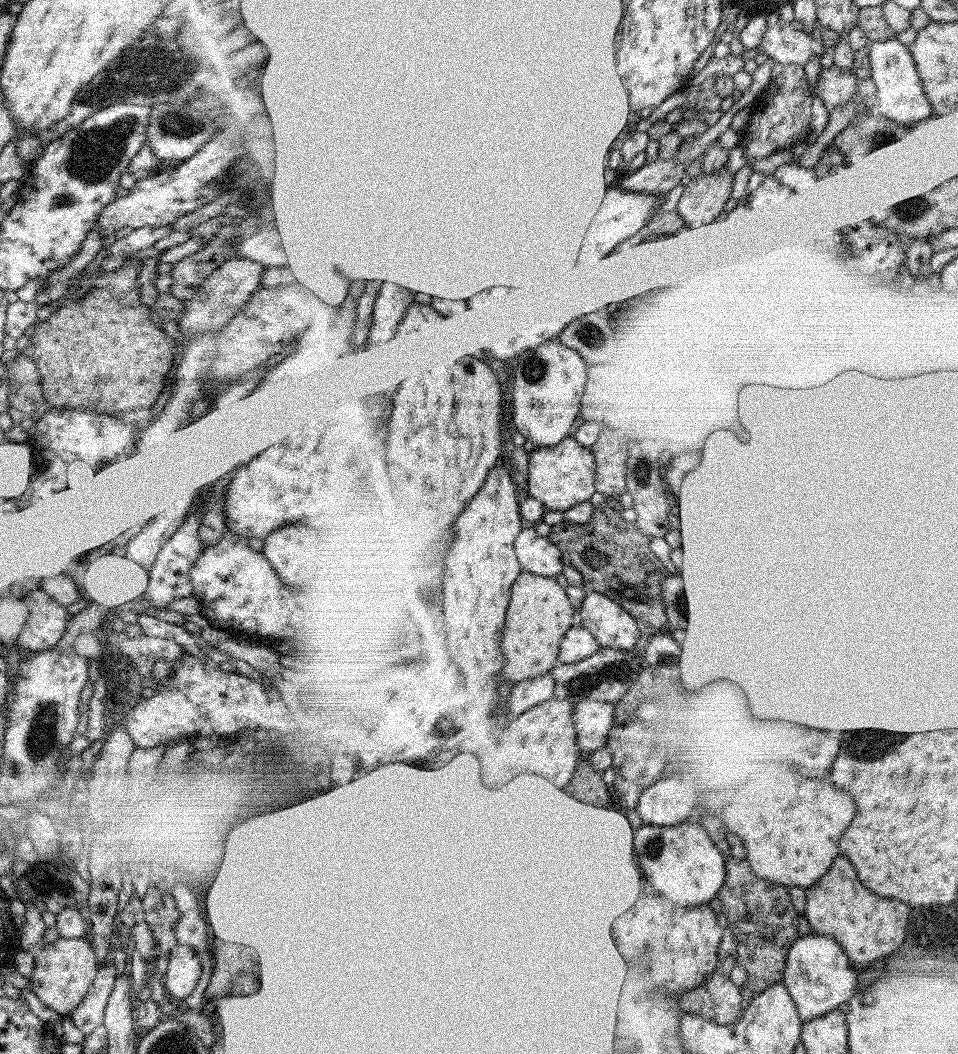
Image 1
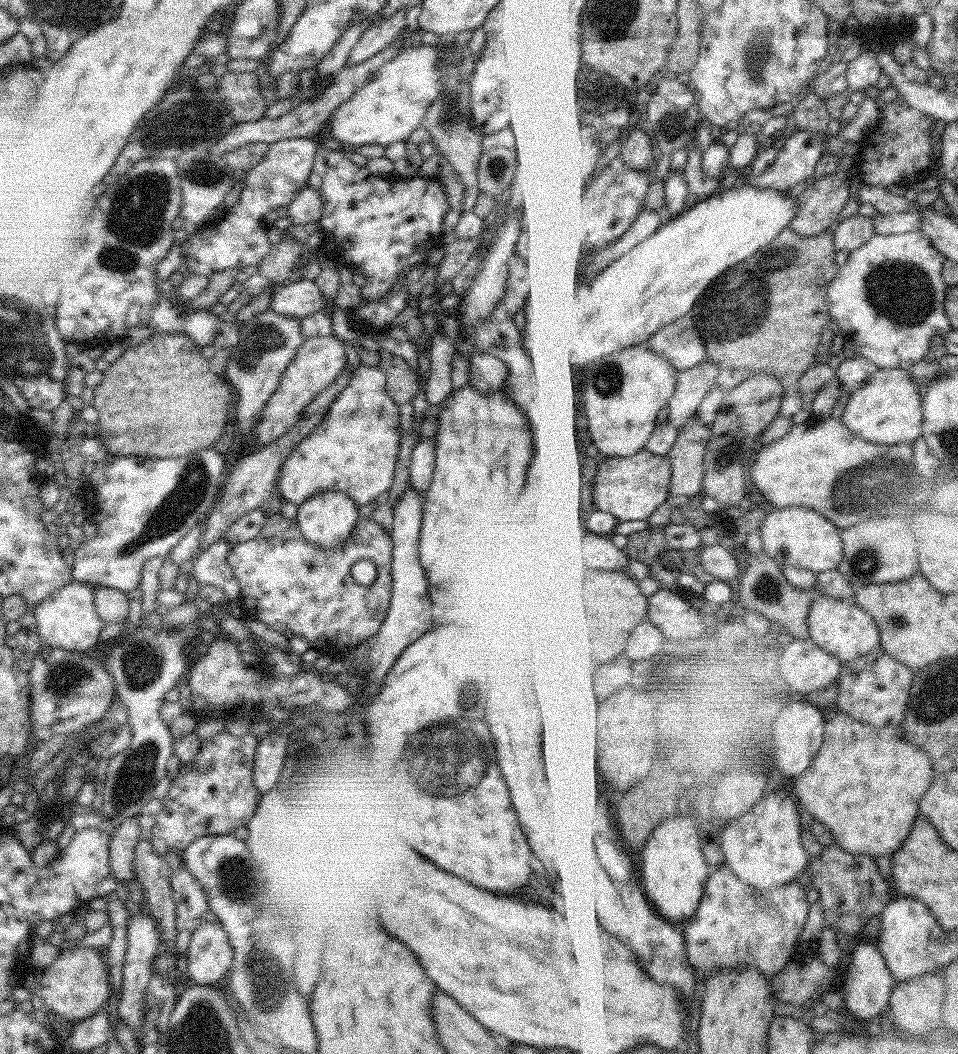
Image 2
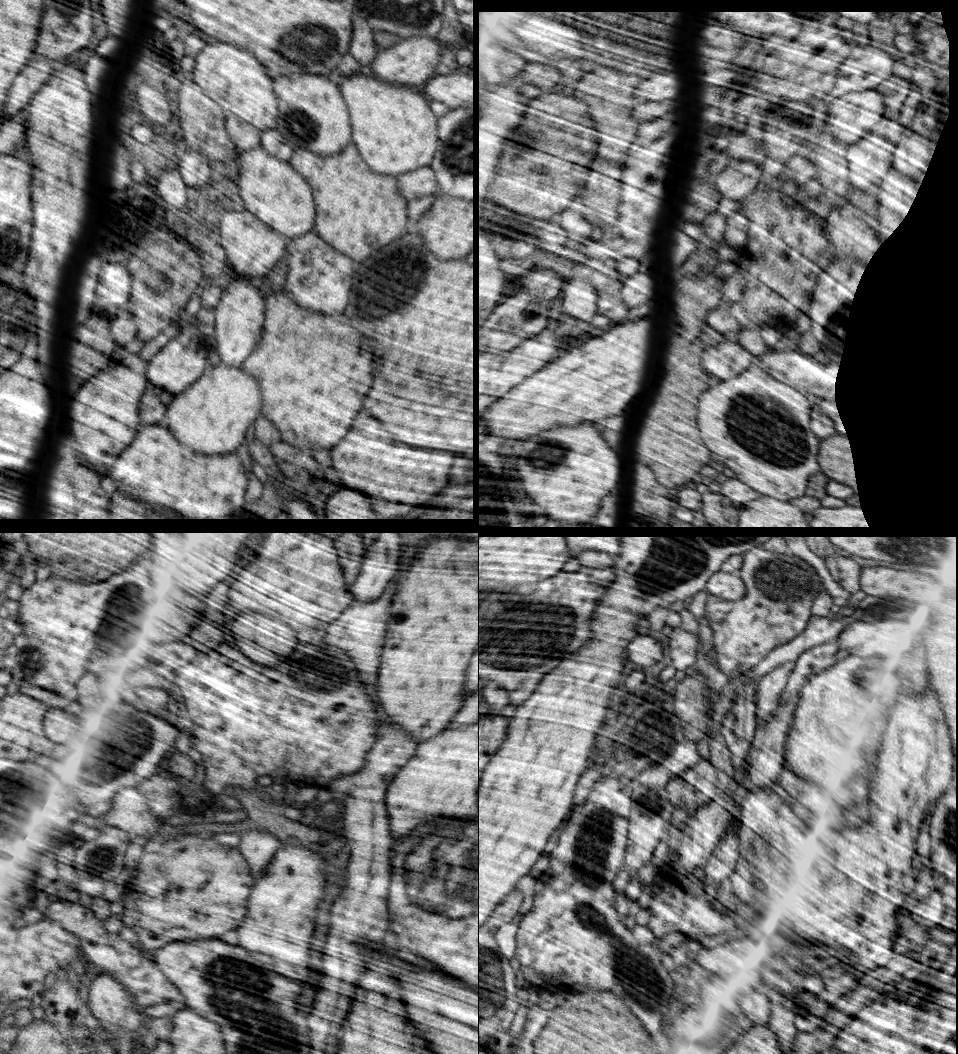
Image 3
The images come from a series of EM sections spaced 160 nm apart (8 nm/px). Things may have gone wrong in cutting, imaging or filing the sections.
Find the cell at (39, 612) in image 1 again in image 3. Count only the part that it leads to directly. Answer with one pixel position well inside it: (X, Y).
(11, 729)

